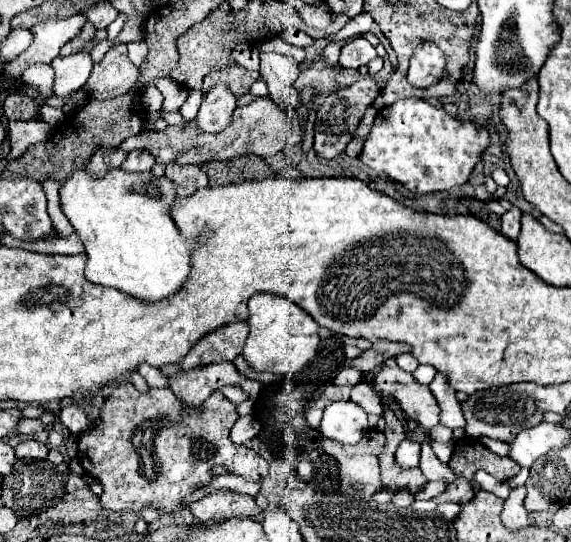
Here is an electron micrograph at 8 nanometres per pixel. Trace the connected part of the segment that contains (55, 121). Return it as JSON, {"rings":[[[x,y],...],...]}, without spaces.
{"rings":[[[44,105],[44,107],[40,109],[40,115],[42,115],[42,121],[50,123],[52,127],[60,125],[60,123],[62,123],[62,119],[64,119],[62,109],[58,109],[58,107],[50,107],[50,105]]]}

